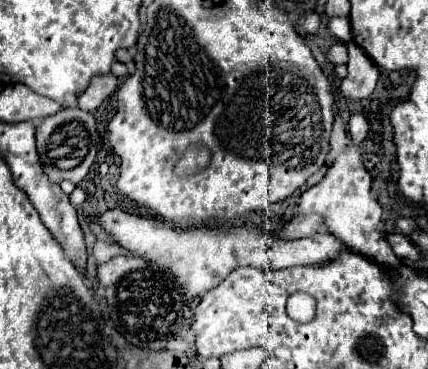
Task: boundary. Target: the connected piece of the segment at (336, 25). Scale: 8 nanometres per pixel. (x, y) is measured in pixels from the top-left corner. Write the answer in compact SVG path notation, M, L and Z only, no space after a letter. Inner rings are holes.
M341 17L341 19L331 20L330 31L332 31L332 35L336 35L338 39L342 39L344 43L352 40L352 28L349 18Z

